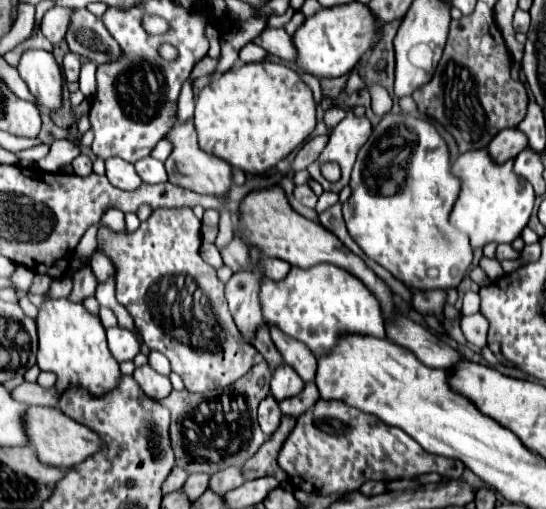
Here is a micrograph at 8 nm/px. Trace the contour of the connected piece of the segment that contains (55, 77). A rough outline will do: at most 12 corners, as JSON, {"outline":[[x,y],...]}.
{"outline":[[24,50],[18,72],[42,108],[60,108],[62,70],[50,52]]}

